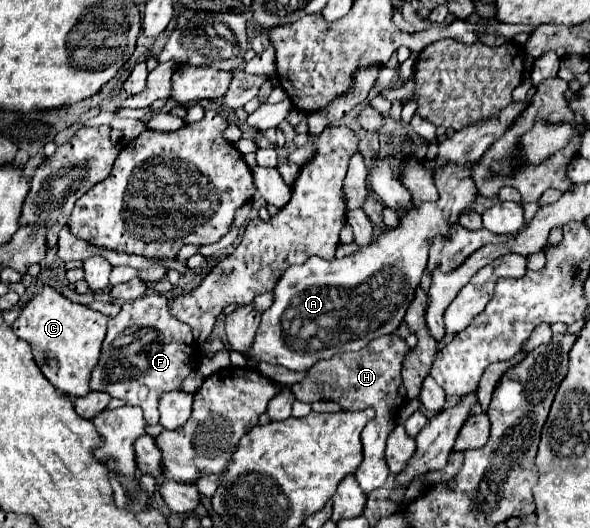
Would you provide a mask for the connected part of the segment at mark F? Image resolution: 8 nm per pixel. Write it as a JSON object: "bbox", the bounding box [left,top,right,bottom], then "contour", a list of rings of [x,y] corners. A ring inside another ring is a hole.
{"bbox":[89,293,199,425],"contour":[[[157,293],[123,303],[119,315],[109,319],[101,359],[91,371],[89,381],[91,391],[103,391],[111,397],[125,399],[129,405],[141,407],[149,425],[159,423],[159,395],[181,389],[181,381],[185,375],[195,371],[199,357],[199,347],[191,335],[191,329],[169,313],[167,303],[169,299]]]}

